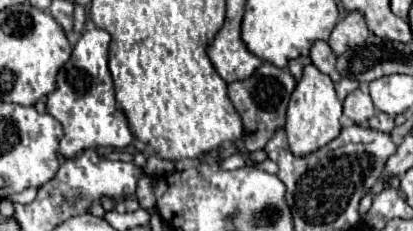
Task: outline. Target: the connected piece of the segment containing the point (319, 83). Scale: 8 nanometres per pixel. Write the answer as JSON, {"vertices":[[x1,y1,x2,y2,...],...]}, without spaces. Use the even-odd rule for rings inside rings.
{"vertices":[[308,65,304,69,304,75,298,81,292,97,290,97,290,105,288,105,288,113,286,113,286,127,284,129,288,135,290,151,296,157,304,157,304,155,318,151,320,147,324,147,332,139,336,139,342,129,340,117,342,117,342,103,336,97,332,79,324,73,320,73,314,65]]}

